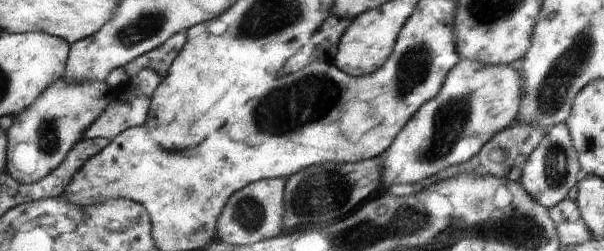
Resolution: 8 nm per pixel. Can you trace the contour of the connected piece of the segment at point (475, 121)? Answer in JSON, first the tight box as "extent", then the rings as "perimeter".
{"extent":[382,58,524,186],"perimeter":[[[462,58],[446,74],[443,90],[424,102],[385,152],[382,160],[385,186],[431,179],[448,167],[474,158],[484,144],[516,122],[524,95],[523,74],[517,65],[480,64]]]}

